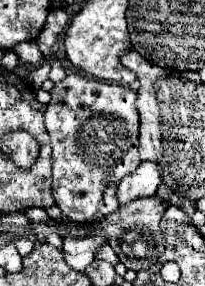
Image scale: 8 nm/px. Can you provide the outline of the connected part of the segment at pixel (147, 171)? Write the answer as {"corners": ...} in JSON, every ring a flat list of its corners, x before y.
{"corners":[[141,162,139,168,117,184,117,202,125,206,137,198,149,198,161,184,161,168,153,162]]}

